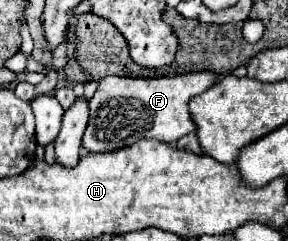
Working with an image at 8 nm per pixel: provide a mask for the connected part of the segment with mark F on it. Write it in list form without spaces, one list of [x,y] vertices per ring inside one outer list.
[[[193,71],[175,77],[105,77],[89,101],[89,125],[83,135],[83,147],[89,153],[109,153],[121,147],[129,147],[139,139],[159,139],[175,143],[183,135],[195,131],[195,123],[189,115],[189,101],[215,85],[219,75],[213,71]]]

